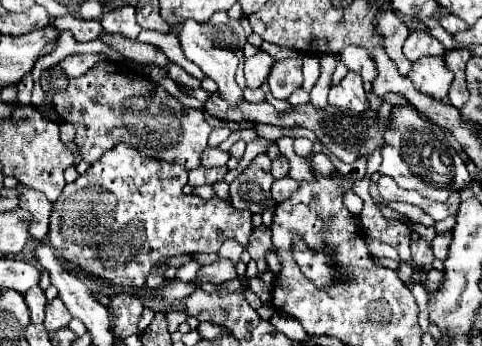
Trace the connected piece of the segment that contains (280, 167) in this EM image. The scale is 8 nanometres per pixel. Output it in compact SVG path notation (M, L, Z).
M281 156L279 160L273 160L273 168L271 168L275 178L285 178L289 174L289 162L285 156Z

